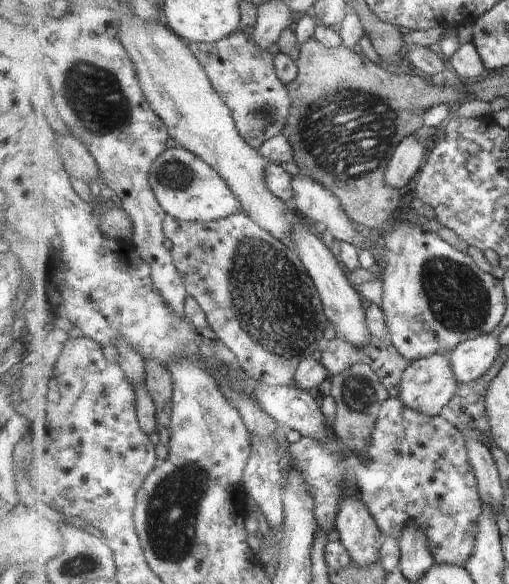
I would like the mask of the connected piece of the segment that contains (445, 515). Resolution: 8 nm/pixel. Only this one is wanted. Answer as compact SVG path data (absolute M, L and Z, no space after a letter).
M391 396L379 414L368 455L359 455L347 447L337 434L335 441L319 441L317 438L303 436L297 443L289 444L286 439L287 431L287 428L279 424L275 439L285 448L285 453L295 458L295 464L303 470L304 476L313 486L317 500L317 517L322 531L329 534L336 530L337 518L347 494L345 489L351 487L371 508L386 536L400 540L404 529L407 529L411 522L416 522L426 533L430 549L438 563L463 567L467 565L475 553L485 502L479 487L479 478L471 461L466 434L460 424L455 425L441 415L432 416L411 409L400 397Z

